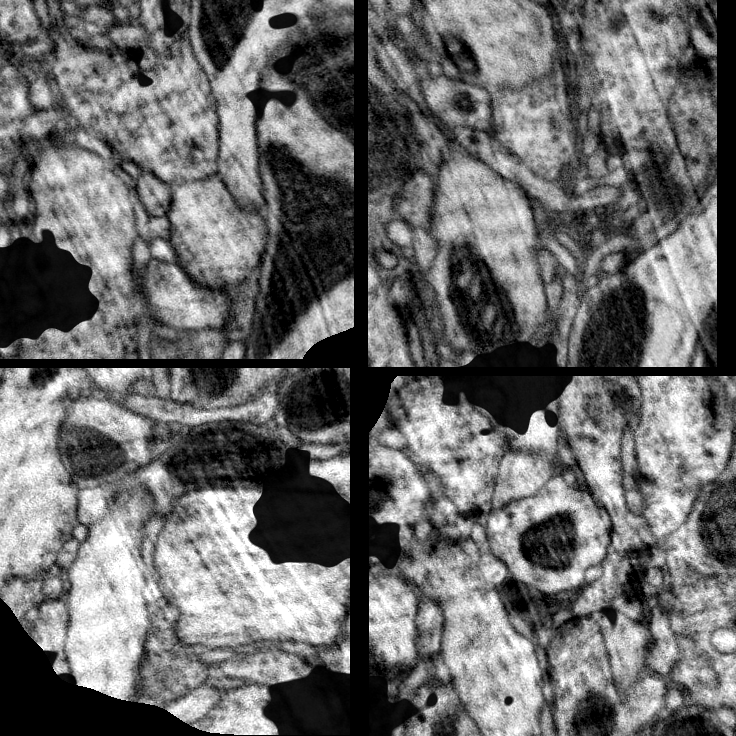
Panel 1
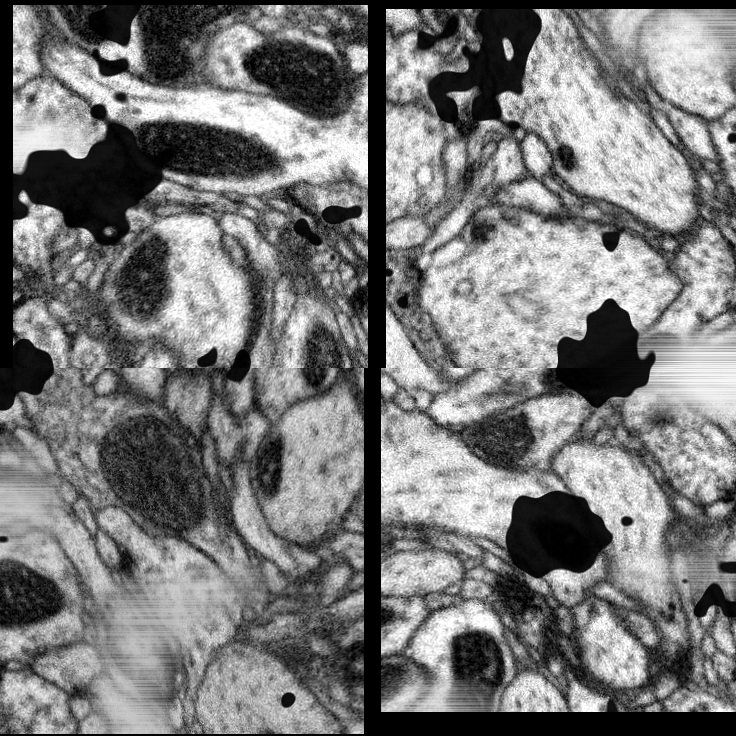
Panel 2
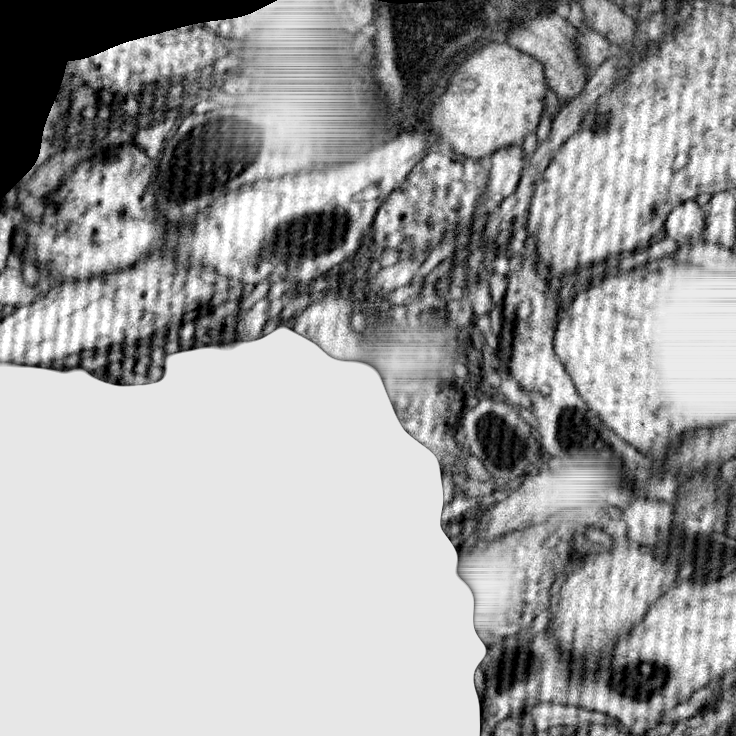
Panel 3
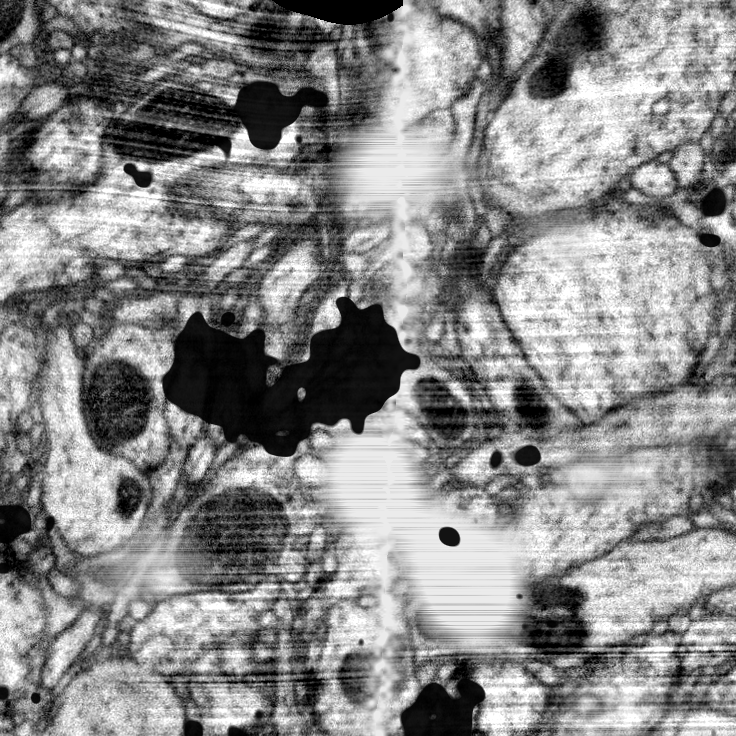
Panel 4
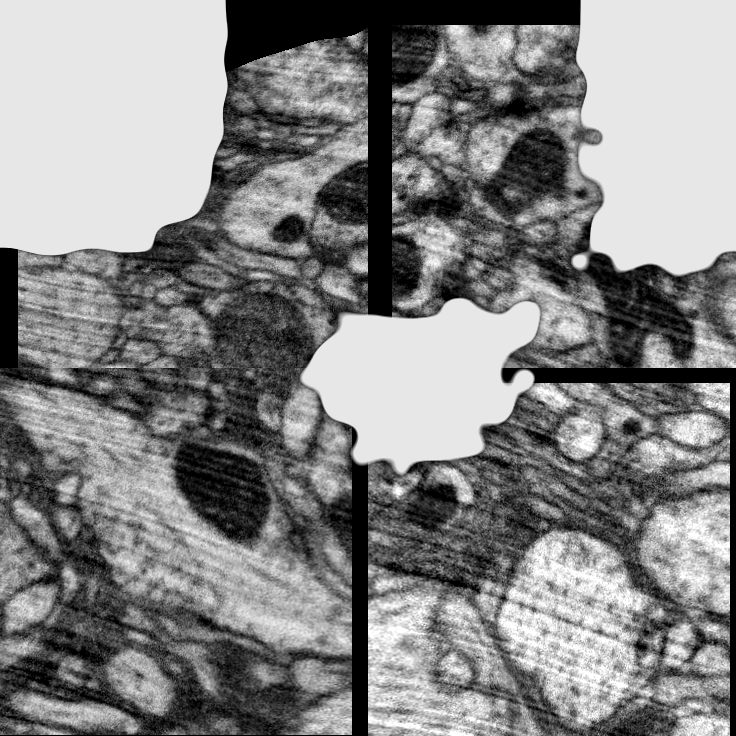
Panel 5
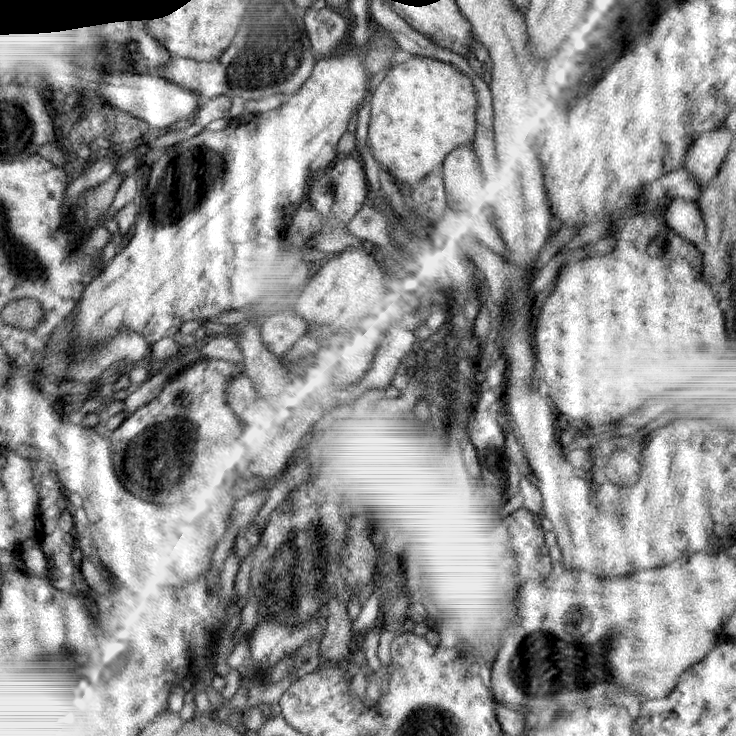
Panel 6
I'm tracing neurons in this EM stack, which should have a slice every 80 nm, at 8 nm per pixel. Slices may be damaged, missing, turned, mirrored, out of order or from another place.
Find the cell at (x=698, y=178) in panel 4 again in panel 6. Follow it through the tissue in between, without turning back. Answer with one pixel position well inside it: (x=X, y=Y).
(x=708, y=155)

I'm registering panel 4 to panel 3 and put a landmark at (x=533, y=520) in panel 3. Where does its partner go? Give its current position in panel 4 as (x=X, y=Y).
(x=481, y=488)

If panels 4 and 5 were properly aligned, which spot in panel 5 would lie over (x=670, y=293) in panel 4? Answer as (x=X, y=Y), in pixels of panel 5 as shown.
(x=596, y=689)

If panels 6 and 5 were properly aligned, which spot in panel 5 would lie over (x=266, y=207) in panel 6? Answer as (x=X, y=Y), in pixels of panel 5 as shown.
(x=214, y=593)

